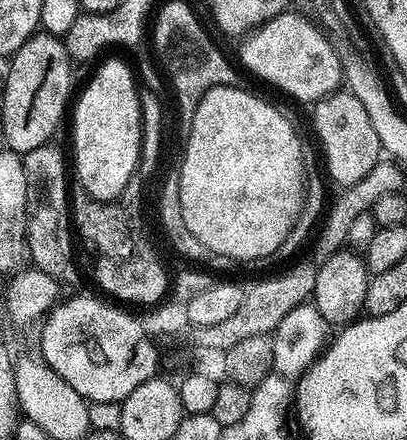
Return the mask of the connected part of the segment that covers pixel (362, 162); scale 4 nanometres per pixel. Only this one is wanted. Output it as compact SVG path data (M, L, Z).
M340 89L338 91L335 91L331 95L326 95L324 99L318 100L318 102L314 104L313 110L315 110L315 112L312 113L311 119L313 122L315 122L315 135L317 138L319 138L320 145L323 146L324 157L327 158L328 172L326 171L326 174L329 176L329 179L329 174L331 174L332 181L335 183L340 183L340 188L349 188L353 186L354 183L361 181L361 179L365 177L365 175L369 173L369 171L373 169L373 167L377 165L377 163L381 160L381 148L379 146L379 138L377 137L377 133L373 129L373 125L369 122L369 113L365 113L365 108L362 107L361 101L357 101L357 97L353 97L351 95L351 92L346 89Z

